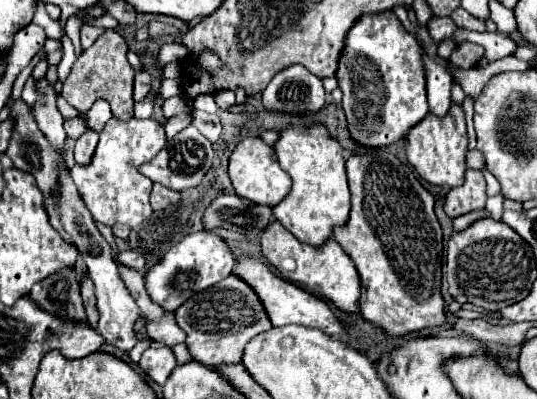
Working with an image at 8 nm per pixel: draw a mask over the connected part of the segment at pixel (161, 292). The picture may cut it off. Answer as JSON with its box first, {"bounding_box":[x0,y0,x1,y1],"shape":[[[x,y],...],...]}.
{"bounding_box":[145,231,235,311],"shape":[[[211,231],[189,233],[187,237],[183,237],[183,241],[173,245],[171,251],[167,251],[157,265],[153,265],[145,273],[147,293],[151,295],[153,301],[157,301],[157,305],[163,305],[163,309],[175,311],[187,299],[191,299],[195,293],[203,291],[203,289],[219,283],[227,275],[231,275],[233,265],[235,265],[233,253],[225,245],[223,239],[219,239]]]}

